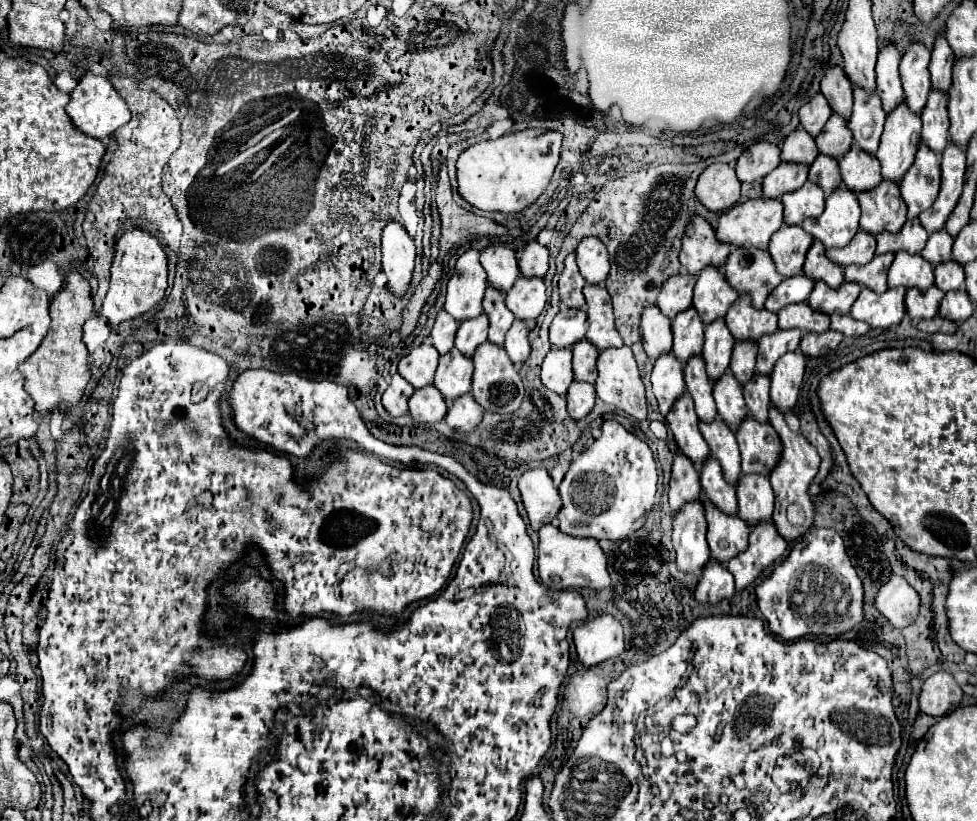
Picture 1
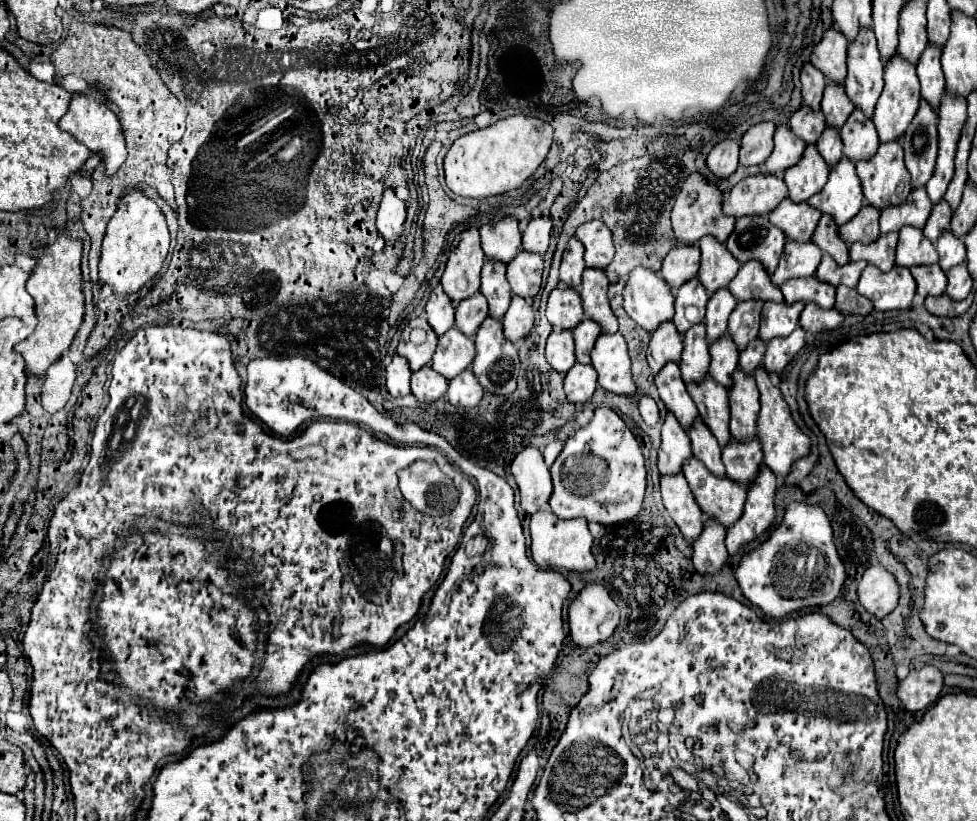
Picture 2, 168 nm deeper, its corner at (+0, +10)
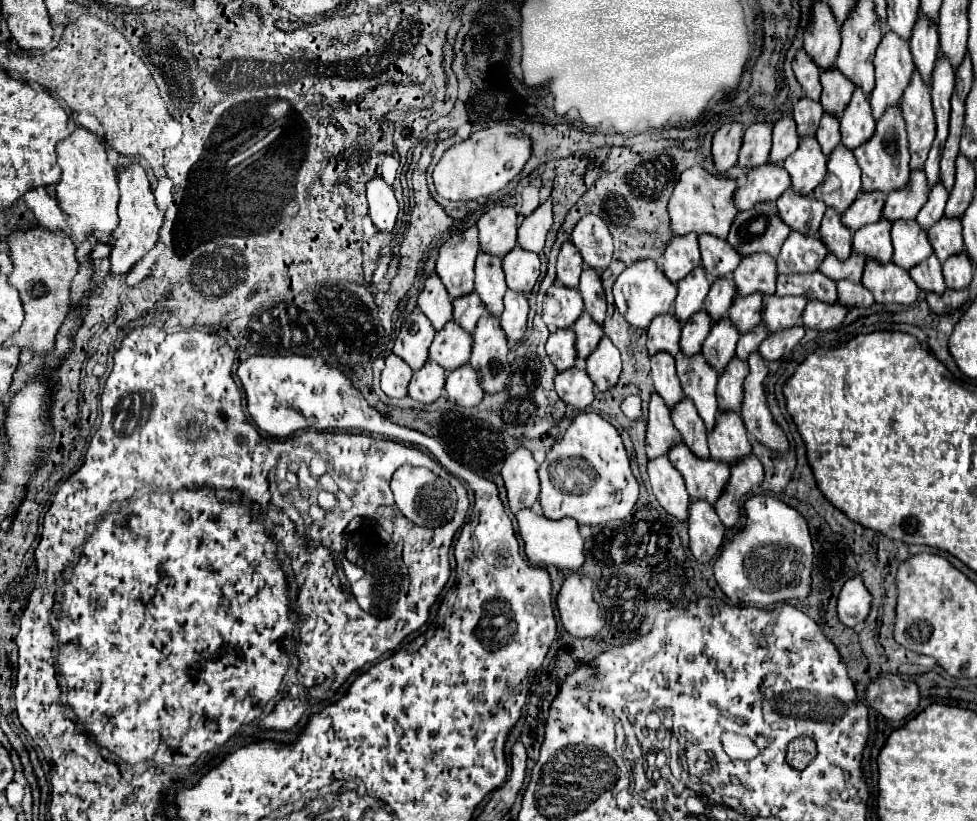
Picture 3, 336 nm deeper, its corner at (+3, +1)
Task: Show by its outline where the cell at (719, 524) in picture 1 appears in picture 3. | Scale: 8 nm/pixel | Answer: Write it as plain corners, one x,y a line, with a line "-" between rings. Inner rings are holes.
684,443
674,447
668,453
670,463
680,471
680,475
686,481
688,495
692,499
708,501
710,505
716,505
718,497
722,497
728,481
730,481
730,467
718,465
716,461
702,461
686,449

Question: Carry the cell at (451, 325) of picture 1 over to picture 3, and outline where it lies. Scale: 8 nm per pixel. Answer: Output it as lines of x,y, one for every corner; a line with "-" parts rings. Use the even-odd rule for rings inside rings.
436,273
426,279
424,291
418,295
418,307
430,319
436,331
444,329
444,325
452,321
452,301

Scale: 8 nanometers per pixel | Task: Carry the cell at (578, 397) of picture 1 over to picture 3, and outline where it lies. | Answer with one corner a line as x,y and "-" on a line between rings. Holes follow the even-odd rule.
572,367
556,375
556,393
566,405
584,411
594,401
594,383
582,367

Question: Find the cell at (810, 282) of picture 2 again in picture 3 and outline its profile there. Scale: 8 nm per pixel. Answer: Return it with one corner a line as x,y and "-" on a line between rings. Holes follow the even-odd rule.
806,273
806,275
778,275
778,297
800,295
816,301
824,301
828,305
836,303
836,283
822,273

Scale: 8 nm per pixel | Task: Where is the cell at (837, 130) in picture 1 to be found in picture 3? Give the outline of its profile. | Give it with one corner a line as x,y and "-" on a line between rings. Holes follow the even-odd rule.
830,69
830,73
822,73
820,81
824,87
822,97
820,97
820,105
824,107
826,113
840,119
846,105
850,103
850,97
854,93
854,85
850,85
850,81
846,81
842,77
842,73
838,73
838,69

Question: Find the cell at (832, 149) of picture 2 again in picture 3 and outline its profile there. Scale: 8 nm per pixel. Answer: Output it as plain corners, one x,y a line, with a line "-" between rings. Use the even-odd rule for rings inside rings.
822,117
820,121
820,127
818,127
818,133
816,133
816,139
822,147
822,153
828,157
838,145
840,145
840,129
838,129
838,119
836,117

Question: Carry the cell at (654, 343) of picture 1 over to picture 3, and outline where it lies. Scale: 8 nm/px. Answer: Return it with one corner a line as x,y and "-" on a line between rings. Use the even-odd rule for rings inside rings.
650,259
636,261
628,269
624,269
622,275
614,283
614,301
616,301
618,311
624,315
624,319
632,327
638,327
638,329
648,329
654,317
670,313
674,299
676,299
676,285
666,281
666,275

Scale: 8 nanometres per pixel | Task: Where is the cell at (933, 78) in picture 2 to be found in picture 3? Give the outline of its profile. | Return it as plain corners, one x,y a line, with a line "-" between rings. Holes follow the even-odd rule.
918,17
918,25
914,25
914,39
910,39
910,51
914,57
914,65
922,75
926,85
932,83
932,71
938,59
938,31
936,25
930,25
926,17

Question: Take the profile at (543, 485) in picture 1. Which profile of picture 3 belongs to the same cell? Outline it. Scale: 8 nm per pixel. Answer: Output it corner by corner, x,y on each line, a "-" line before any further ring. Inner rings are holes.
518,449
506,457
502,465
502,479
508,491
508,505
512,513
532,509
540,495
538,465
528,449

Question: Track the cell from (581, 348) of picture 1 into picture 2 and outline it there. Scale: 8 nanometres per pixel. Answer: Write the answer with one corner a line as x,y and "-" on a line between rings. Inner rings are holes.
587,318
573,330
577,362
581,362
581,364
591,364
589,354
591,354
593,344
595,344
595,340
597,340
599,334
601,334
601,326
599,326
595,320
587,320

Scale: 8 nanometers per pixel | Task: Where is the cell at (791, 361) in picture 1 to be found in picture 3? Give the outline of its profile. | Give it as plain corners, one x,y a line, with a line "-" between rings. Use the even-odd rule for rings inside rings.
796,325
792,329
786,329
786,333
770,333
766,341
760,345
760,355
764,361
778,361
784,353
790,353
794,345
804,337
802,325

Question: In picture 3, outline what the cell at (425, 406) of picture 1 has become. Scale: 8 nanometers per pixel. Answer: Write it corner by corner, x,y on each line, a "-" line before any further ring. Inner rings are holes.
428,361
420,371
414,373
408,385
408,397
424,405
434,403
442,395
444,383
446,383
446,371
438,363

